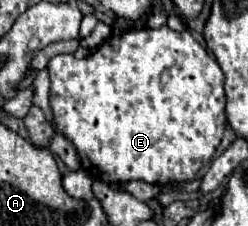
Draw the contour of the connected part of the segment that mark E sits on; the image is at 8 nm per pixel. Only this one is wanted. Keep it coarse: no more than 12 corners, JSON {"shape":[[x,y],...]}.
{"shape":[[187,30],[53,56],[53,128],[93,180],[187,182],[225,76]]}

